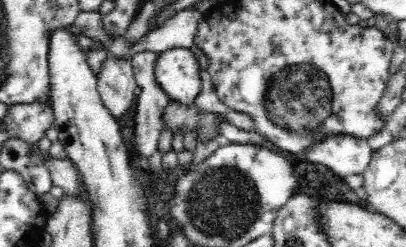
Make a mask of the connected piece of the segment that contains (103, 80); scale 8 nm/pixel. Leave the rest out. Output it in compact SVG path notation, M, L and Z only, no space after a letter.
M109 55L96 75L99 95L112 116L122 118L128 114L134 106L134 90L138 88L131 62Z

